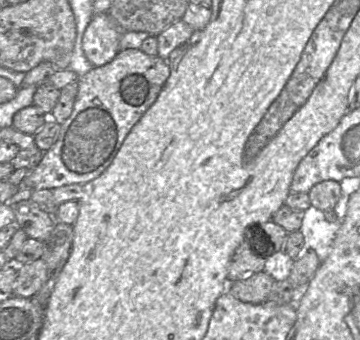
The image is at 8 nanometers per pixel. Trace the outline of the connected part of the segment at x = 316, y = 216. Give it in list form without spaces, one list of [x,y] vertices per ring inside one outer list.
[[[312,205],[304,211],[299,231],[304,237],[305,249],[313,249],[320,263],[329,254],[341,222],[342,220],[338,220],[338,222],[327,221],[324,212]]]

